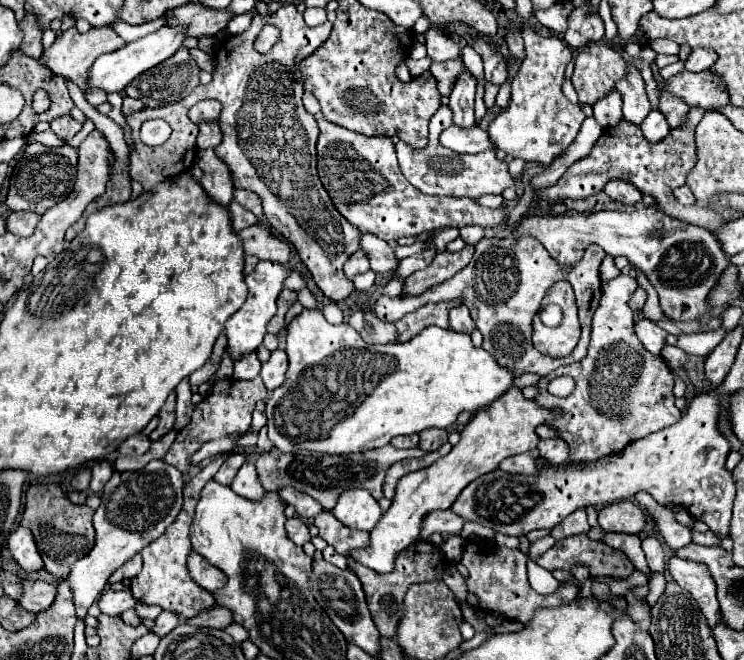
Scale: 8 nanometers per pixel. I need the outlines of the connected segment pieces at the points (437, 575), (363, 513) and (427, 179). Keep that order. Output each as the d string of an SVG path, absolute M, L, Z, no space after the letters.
M414 542L412 546L408 546L406 550L400 552L400 556L396 558L396 568L390 574L376 574L370 572L370 568L354 562L352 558L348 558L348 568L360 578L362 588L366 592L366 602L370 608L370 614L374 618L374 624L380 632L380 636L384 638L394 638L396 636L396 626L402 614L402 600L404 594L408 590L410 584L414 582L426 582L426 580L440 580L444 574L444 568L448 566L444 554L440 552L440 548L436 548L430 542Z
M352 488L342 492L332 514L348 528L370 532L380 520L382 510L378 502L370 496L370 492L362 488Z
M442 106L430 120L430 140L428 140L426 148L414 150L414 148L406 146L404 142L396 144L398 164L400 164L404 178L424 194L454 196L454 198L466 196L466 198L474 198L474 200L484 194L502 194L506 188L514 186L514 178L510 176L506 162L498 160L494 150L478 154L458 154L450 152L448 148L442 148L438 144L438 136L442 132L442 128L446 128L450 122L452 122L452 112L448 110L448 106Z

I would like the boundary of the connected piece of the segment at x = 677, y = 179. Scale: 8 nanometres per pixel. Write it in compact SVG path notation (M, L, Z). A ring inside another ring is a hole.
M690 108L688 120L686 120L684 128L676 128L674 132L670 132L658 144L650 144L642 136L640 126L628 124L626 120L622 120L614 128L606 128L604 134L592 146L592 150L590 150L588 156L576 160L554 186L536 190L542 200L538 202L536 208L528 210L528 214L538 212L538 210L546 210L548 206L552 206L556 202L562 202L564 198L588 198L588 196L594 196L612 178L624 178L624 180L630 180L642 194L654 196L656 202L660 204L660 208L668 216L674 216L678 220L684 220L684 222L690 222L690 224L696 224L696 226L702 226L702 228L708 228L708 230L724 226L726 222L716 212L712 212L710 208L686 208L686 206L678 204L674 200L674 196L672 196L674 188L686 184L686 176L694 168L694 164L696 164L694 128L702 120L702 116L704 116L704 112L700 108Z

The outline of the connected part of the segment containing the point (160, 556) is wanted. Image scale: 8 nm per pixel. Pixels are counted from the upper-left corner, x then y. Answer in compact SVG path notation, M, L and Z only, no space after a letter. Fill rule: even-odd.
M228 454L216 456L184 486L184 504L182 504L182 512L178 514L178 520L174 520L174 524L170 524L170 528L166 528L166 532L158 540L154 540L146 548L142 548L140 554L144 558L144 568L138 576L132 578L132 584L130 584L130 592L138 602L150 604L150 606L160 606L168 612L174 612L180 620L188 620L188 618L196 616L198 612L214 606L214 596L210 592L206 592L204 588L200 588L194 580L190 580L190 574L186 568L186 558L192 550L190 524L192 524L198 496L200 496L204 484L214 478L214 474L218 472L218 468L224 464L226 458L228 458Z

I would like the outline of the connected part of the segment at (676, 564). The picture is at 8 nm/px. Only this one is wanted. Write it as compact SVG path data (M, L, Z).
M670 558L668 568L672 578L694 596L698 602L702 614L706 616L706 622L710 628L714 628L720 622L720 606L716 600L716 584L704 564L682 560L682 558Z

